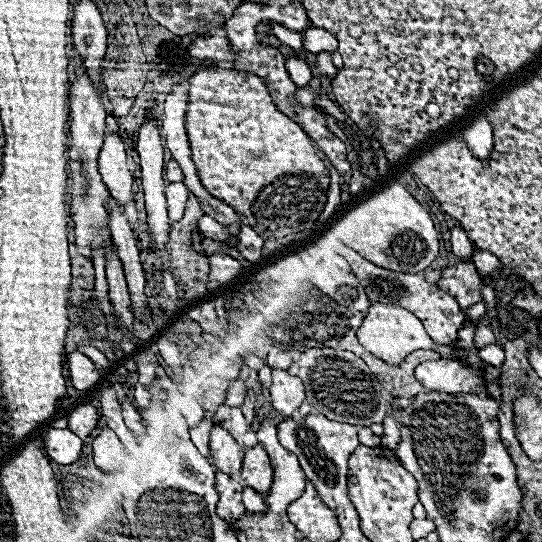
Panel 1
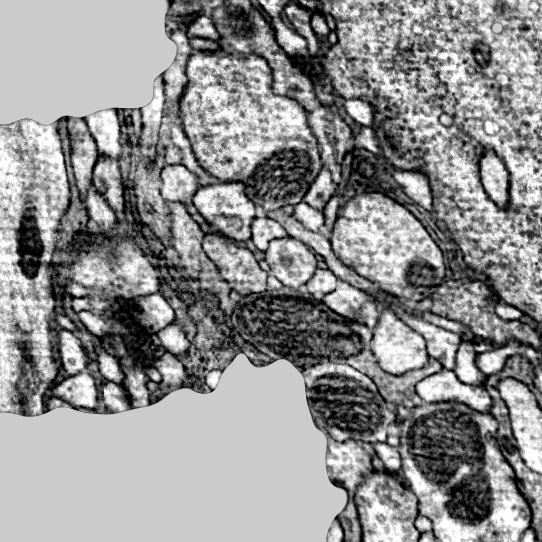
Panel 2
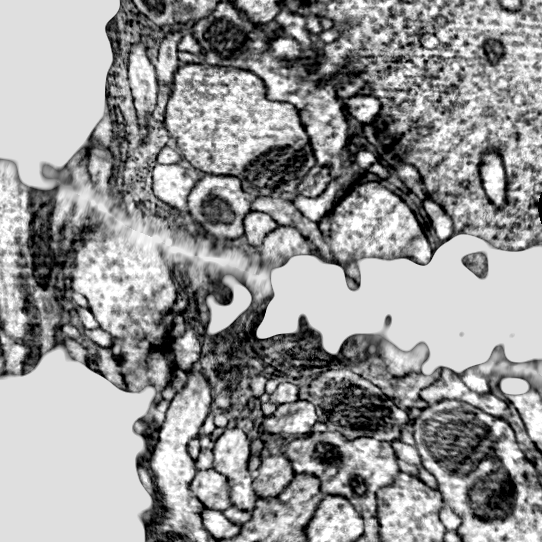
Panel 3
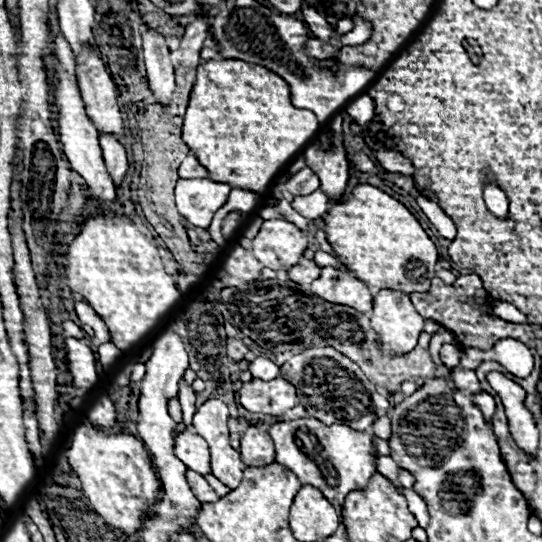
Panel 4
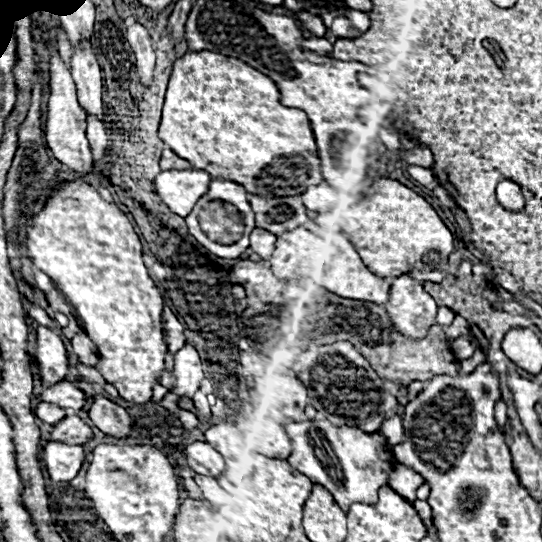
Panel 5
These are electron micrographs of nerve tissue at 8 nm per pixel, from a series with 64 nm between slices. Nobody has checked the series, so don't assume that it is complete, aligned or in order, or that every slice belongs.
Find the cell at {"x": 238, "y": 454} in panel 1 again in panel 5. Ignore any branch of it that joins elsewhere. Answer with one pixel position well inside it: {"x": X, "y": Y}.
{"x": 201, "y": 457}

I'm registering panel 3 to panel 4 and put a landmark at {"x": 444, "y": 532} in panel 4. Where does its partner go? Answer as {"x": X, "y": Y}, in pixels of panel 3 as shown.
{"x": 474, "y": 534}

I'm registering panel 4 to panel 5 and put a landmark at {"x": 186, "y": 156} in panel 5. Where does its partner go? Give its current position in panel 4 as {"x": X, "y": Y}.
{"x": 209, "y": 166}

